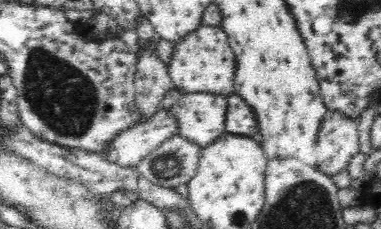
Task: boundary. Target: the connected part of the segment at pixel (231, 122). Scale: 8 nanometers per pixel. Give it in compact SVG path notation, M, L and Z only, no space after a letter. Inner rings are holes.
M230 96L225 120L225 129L228 133L246 137L258 135L256 116L252 108L240 96Z

